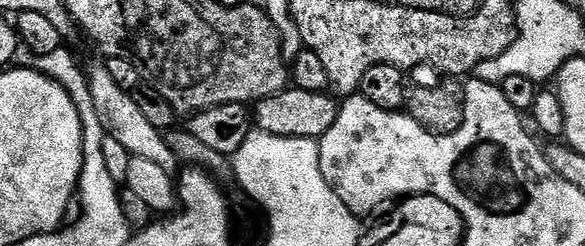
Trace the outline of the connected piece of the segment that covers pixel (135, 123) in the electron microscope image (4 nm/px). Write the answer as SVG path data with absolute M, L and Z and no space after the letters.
M98 60L93 67L88 67L87 77L95 112L99 116L101 125L105 127L108 137L119 140L119 144L123 144L123 148L127 148L127 152L132 157L152 160L168 174L176 175L179 160L170 146L170 139L162 131L156 130L143 116L139 104L135 104L132 93L119 88L119 84L115 84L115 80L111 80L111 72L107 72L104 61Z

